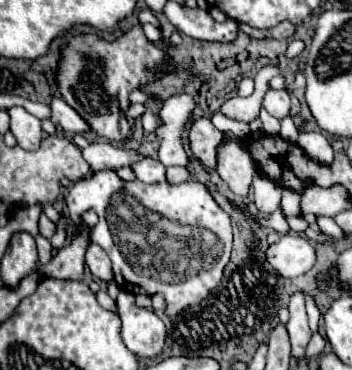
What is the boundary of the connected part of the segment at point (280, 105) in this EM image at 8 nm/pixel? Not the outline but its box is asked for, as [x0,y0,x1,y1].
[263,89,291,119]

